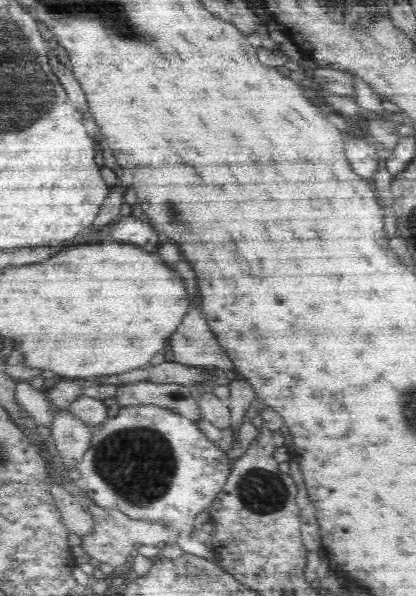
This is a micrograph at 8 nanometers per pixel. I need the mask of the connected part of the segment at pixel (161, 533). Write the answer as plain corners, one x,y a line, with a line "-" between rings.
95,503
83,504
83,509
91,517
91,528
89,528
89,533
84,533
80,536
82,539
82,548
88,555
97,559
98,562
107,563
113,561
113,563
119,565
119,569
122,569
126,564
128,556
135,548
137,540
143,542
144,539
149,538
150,543
151,540
155,540
155,542
161,540
163,542
167,538
169,541
175,541
180,535
178,531
173,529
165,530
161,523
147,523
125,518
121,512
117,512
117,510
105,510

